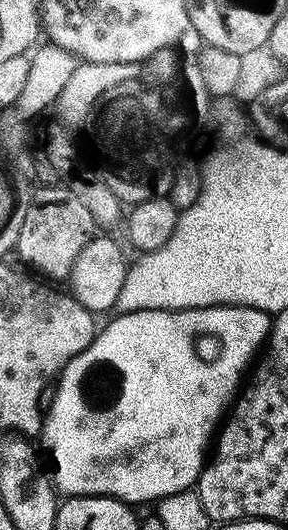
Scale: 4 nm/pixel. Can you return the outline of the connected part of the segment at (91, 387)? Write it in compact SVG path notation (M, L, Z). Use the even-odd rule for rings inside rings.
M182 309L172 313L130 313L112 321L99 323L92 333L90 330L84 336L83 344L70 353L55 370L53 384L43 407L43 416L39 418L37 438L47 468L50 492L55 497L59 496L63 503L105 497L108 501L120 501L128 507L136 507L135 505L147 507L151 502L161 499L161 495L177 495L177 491L196 488L213 456L213 442L217 437L221 414L228 408L236 392L237 382L244 376L245 366L252 360L262 335L263 321L259 314L244 309Z

